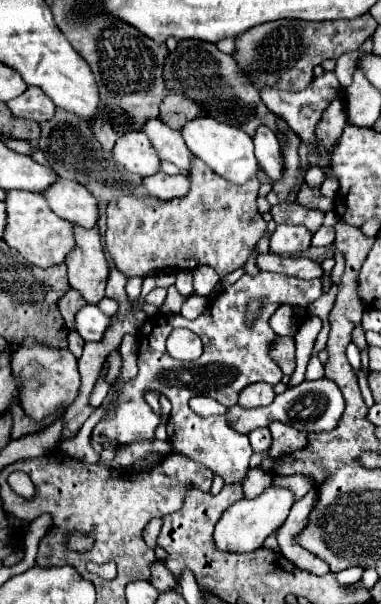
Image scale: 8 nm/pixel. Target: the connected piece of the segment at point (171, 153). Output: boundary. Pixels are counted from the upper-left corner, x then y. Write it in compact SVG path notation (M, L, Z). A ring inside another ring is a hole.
M148 119L148 123L144 123L144 127L140 131L144 131L144 135L148 135L152 147L156 149L160 159L174 163L182 173L186 173L190 169L192 153L188 151L180 131L166 127L160 119Z

